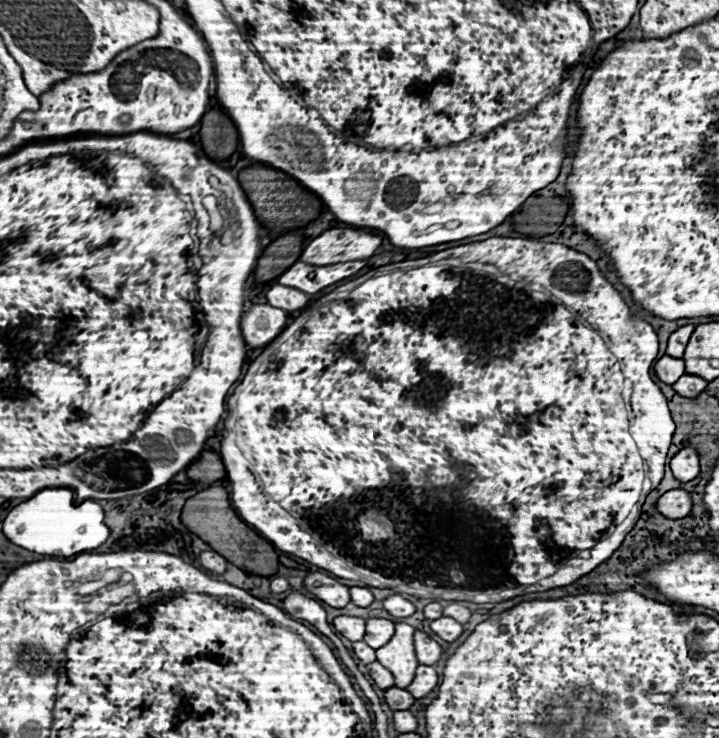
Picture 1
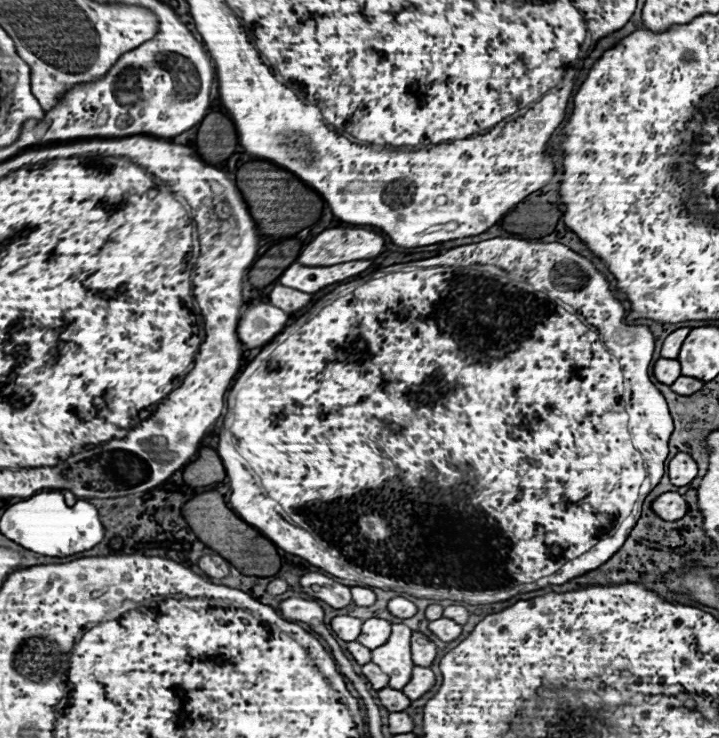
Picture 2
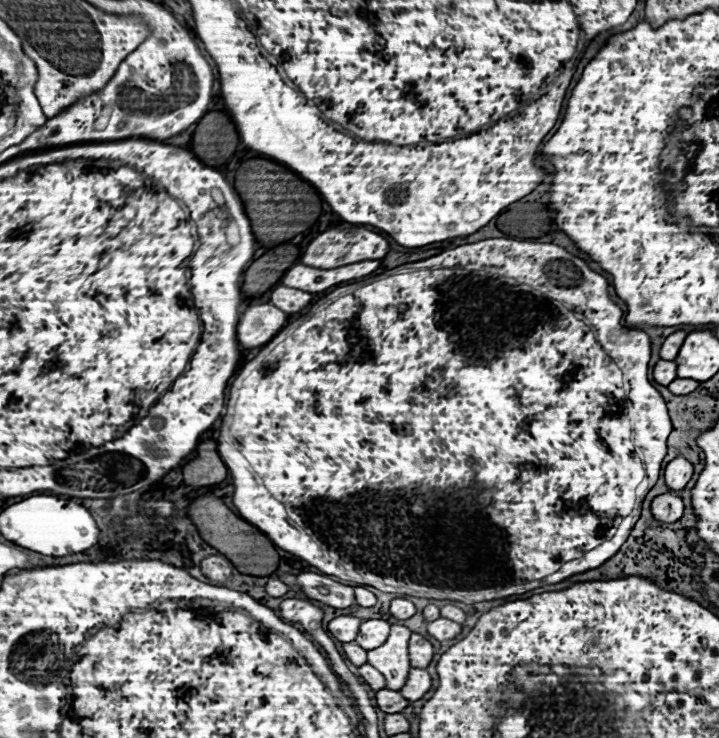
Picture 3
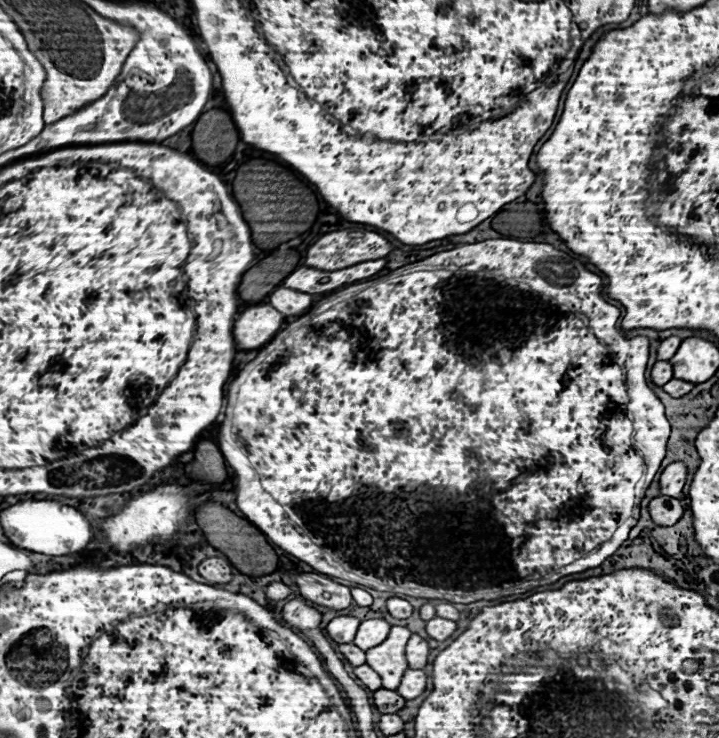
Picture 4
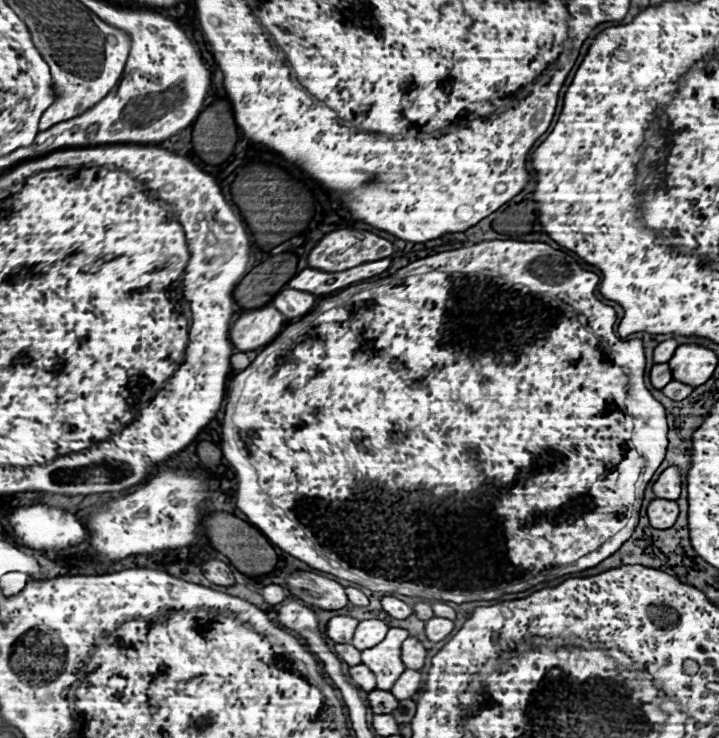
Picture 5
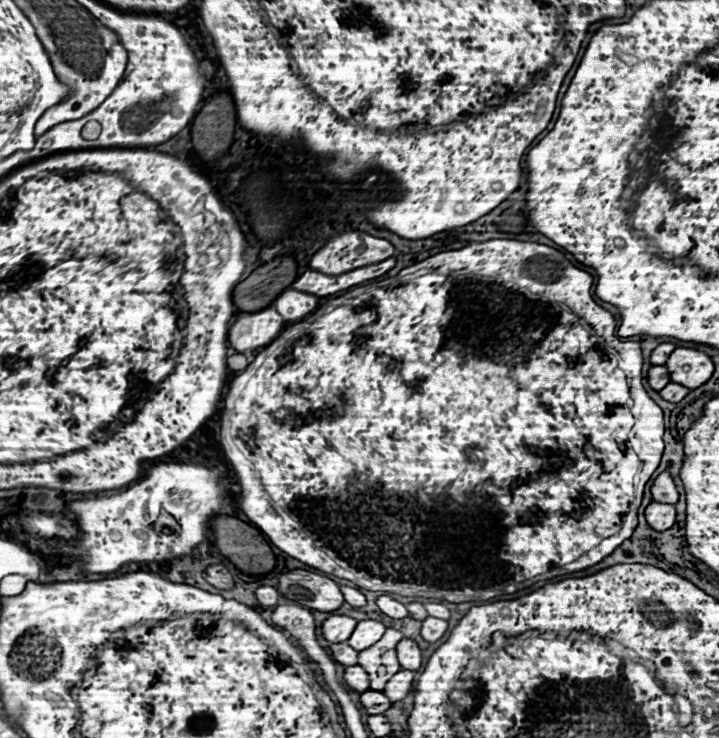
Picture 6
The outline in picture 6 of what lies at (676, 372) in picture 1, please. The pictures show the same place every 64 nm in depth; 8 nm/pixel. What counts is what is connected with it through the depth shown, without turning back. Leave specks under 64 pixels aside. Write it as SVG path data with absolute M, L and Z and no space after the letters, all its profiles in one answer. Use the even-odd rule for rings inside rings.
M652 366L652 368L648 370L648 384L650 384L654 390L664 388L668 382L670 382L670 374L668 374L668 370L666 370L664 366Z

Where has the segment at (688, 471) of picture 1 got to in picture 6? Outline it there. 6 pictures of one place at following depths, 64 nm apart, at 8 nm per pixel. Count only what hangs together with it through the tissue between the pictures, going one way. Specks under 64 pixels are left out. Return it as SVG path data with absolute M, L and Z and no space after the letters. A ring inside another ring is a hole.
M668 470L662 472L654 480L650 490L652 490L654 500L658 500L658 502L664 502L664 504L676 504L678 502L678 488L676 488L676 482Z

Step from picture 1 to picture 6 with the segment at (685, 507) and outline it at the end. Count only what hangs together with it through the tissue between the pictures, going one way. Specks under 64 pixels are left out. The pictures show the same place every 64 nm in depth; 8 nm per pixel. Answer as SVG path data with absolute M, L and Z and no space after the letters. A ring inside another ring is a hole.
M652 502L648 504L644 512L650 528L654 530L666 530L676 522L676 510L672 504L662 504L662 502Z

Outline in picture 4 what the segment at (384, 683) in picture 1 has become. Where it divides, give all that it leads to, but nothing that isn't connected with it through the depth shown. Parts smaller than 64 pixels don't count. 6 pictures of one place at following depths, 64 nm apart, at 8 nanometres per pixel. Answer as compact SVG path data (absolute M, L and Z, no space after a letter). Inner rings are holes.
M362 664L362 666L358 666L358 668L354 668L354 674L356 674L356 678L368 688L368 690L378 690L378 688L382 688L382 678L368 666L368 664Z

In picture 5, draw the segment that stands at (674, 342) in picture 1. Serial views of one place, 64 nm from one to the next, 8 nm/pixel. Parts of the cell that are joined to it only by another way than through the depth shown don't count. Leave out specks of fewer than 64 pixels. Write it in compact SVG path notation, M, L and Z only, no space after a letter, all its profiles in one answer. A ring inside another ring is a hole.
M666 340L666 342L660 342L654 350L654 362L656 364L662 364L662 362L668 362L670 356L674 354L674 350L678 348L678 342L676 340Z

